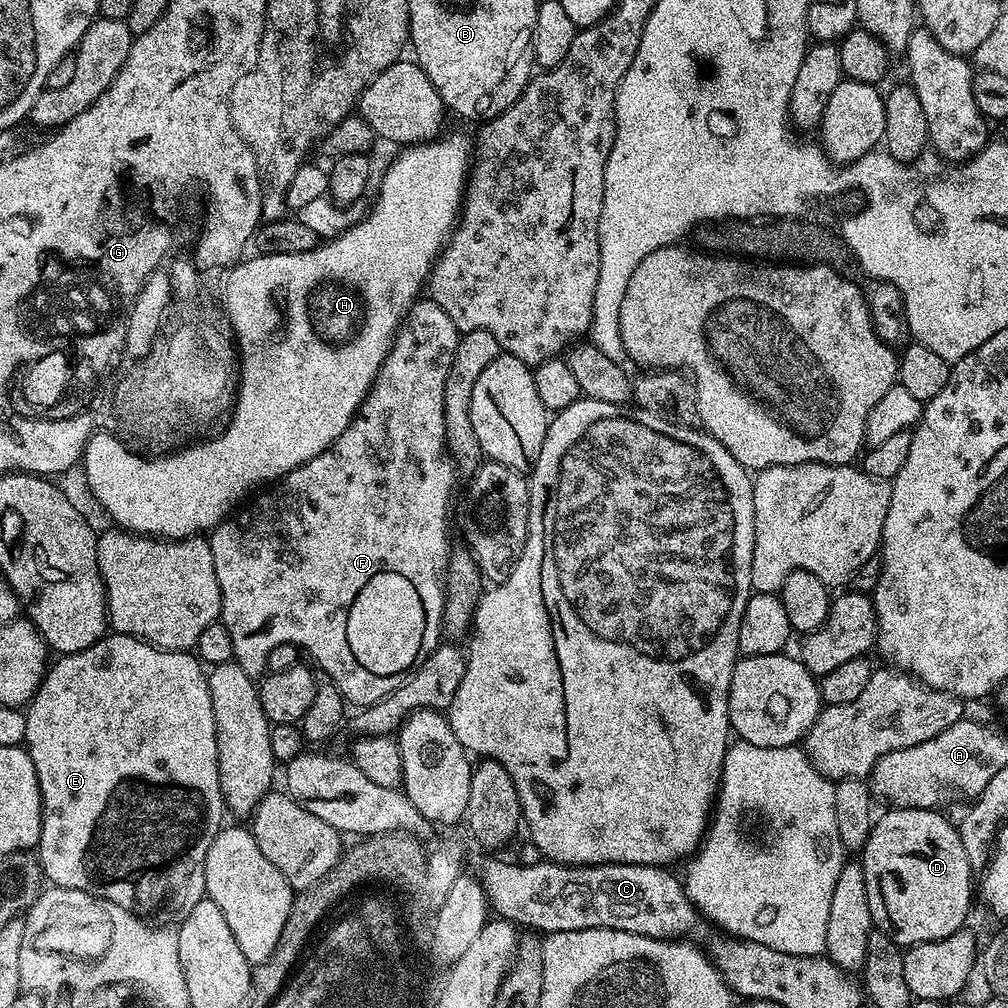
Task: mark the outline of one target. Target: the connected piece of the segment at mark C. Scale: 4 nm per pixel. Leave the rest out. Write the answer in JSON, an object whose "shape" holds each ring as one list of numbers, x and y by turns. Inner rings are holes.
{"shape":[[484,860,480,864,478,881,487,896,491,911,499,919,510,920,517,926,523,926,536,934,547,934,549,932,569,932,570,930,594,930,595,928,609,928,610,930,622,930,630,934,642,934,646,938,658,938,667,940,669,938,688,938,696,928,698,913,692,907,692,899,684,893,684,887,679,879,671,876,669,869,655,864,553,864,551,862,539,862,540,864,503,864,500,860]]}

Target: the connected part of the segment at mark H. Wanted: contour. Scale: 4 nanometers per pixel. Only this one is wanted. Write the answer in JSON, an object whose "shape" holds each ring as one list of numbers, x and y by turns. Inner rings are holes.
{"shape":[[445,131,434,140,405,147,401,151,404,153,385,170,384,177,380,180,380,193,377,194,372,208,370,204,370,211,364,219,353,224,351,228,347,228,339,236,325,239,316,248,306,250,305,253,256,254,253,260,241,259,227,273,229,276,224,280,222,303,236,331,236,340,244,347,244,396,240,400,240,416,236,416,236,424,232,424,232,432,222,434,215,440,193,443,191,446,185,446,167,456,145,458,139,451,136,451,137,453,131,452,118,437,111,436,108,432,100,432,100,430,93,431,82,457,84,480,88,483,93,498,108,511,108,516,112,519,111,523,115,527,133,534,165,540,185,540,187,536,207,533,237,507,235,504,247,492,253,491,252,493,255,493,261,486,275,482,288,472,293,472,298,466,310,462,310,458,325,452,339,438,342,430,346,430,346,426,350,426,350,422,360,409,360,403,364,401,366,394,371,390,382,362,392,349,392,341,402,323,402,314,407,313,408,309,421,299,423,292,420,291,423,288,425,291,432,275,432,266,440,257,440,251,443,250,444,245,448,243,448,238,452,235,452,230,460,215,470,165,474,160,474,144,473,141,471,144,460,132,447,132]]}

